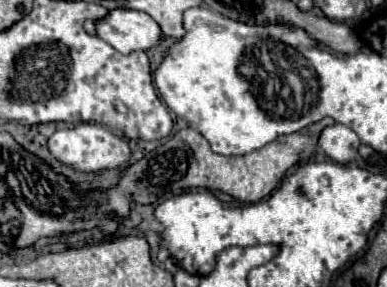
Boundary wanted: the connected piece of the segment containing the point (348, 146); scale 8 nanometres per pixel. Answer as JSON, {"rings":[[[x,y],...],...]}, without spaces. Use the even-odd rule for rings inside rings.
{"rings":[[[341,123],[325,127],[319,137],[319,147],[325,151],[327,157],[331,157],[337,163],[353,161],[359,145],[361,141],[357,133],[353,133],[347,125],[341,125]]]}

